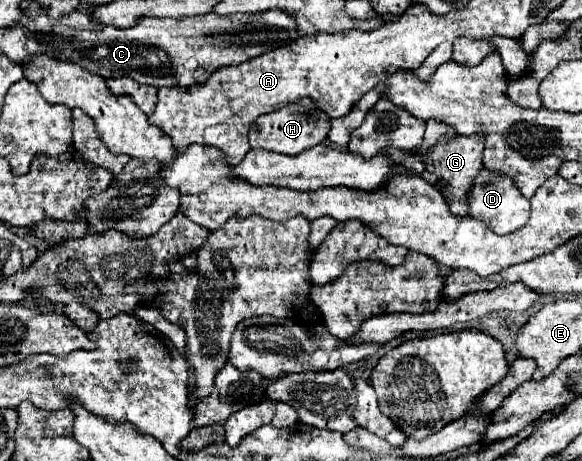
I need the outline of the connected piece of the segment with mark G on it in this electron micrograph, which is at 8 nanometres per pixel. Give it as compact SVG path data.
M458 136L454 142L440 142L434 146L434 154L430 154L430 162L426 164L426 170L432 172L440 182L444 182L444 188L440 190L450 214L456 214L460 218L470 214L468 208L468 196L474 186L474 178L478 176L478 170L482 170L482 150L484 150L484 140L482 136Z

